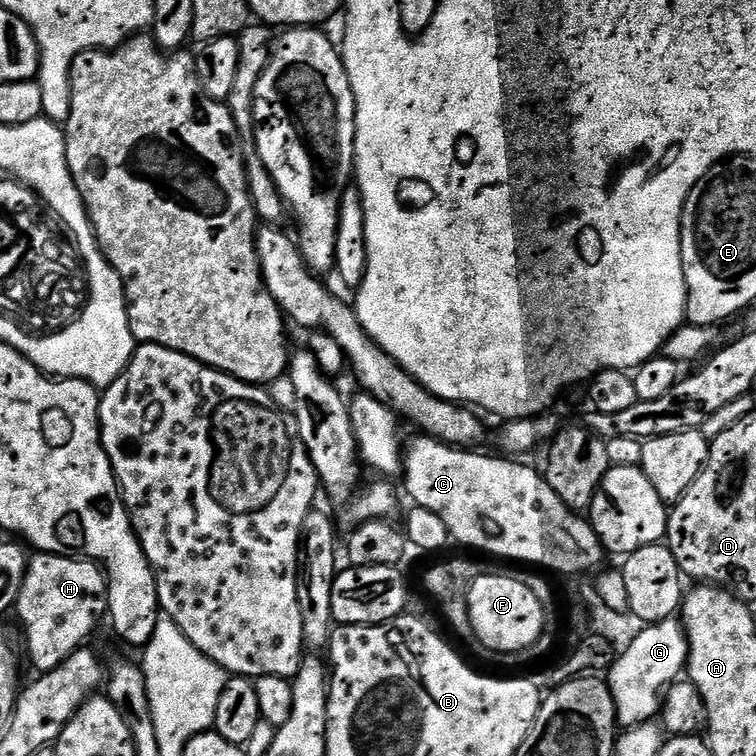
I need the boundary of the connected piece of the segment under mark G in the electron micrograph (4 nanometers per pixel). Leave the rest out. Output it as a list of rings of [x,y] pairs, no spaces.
[[[679,619],[664,620],[660,624],[645,626],[638,638],[630,646],[626,647],[613,659],[611,668],[606,672],[606,683],[610,694],[614,698],[616,707],[616,722],[621,729],[636,728],[640,724],[647,724],[653,719],[652,716],[661,711],[662,693],[668,685],[681,679],[686,668],[686,637],[683,623]]]

